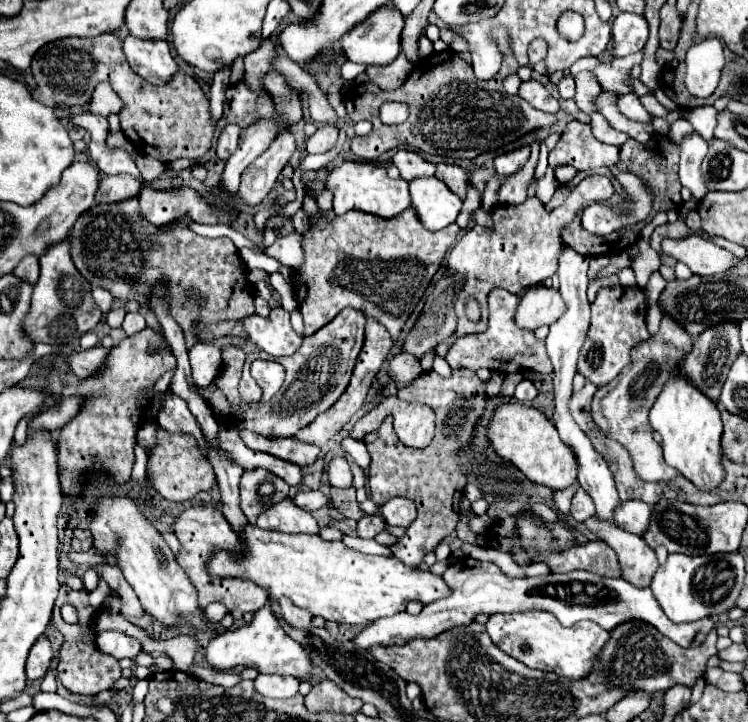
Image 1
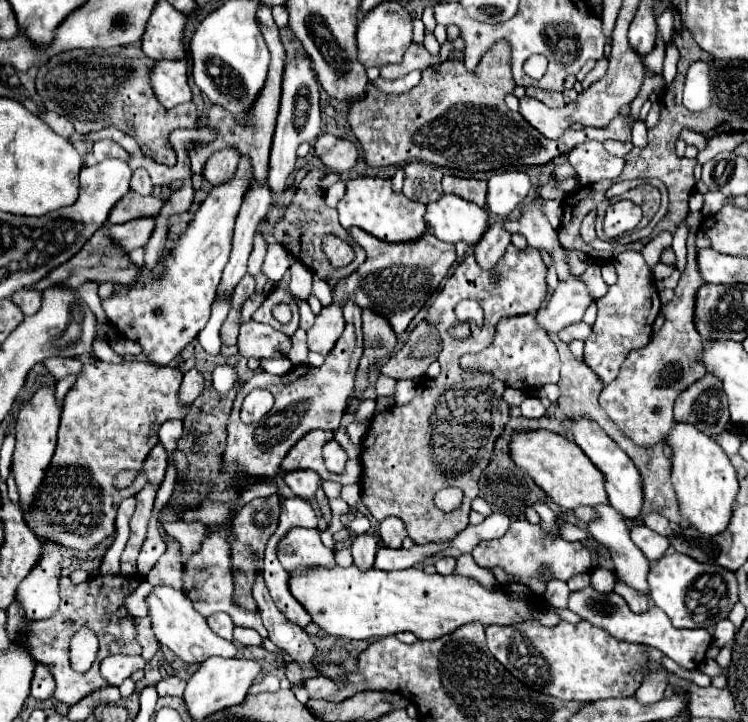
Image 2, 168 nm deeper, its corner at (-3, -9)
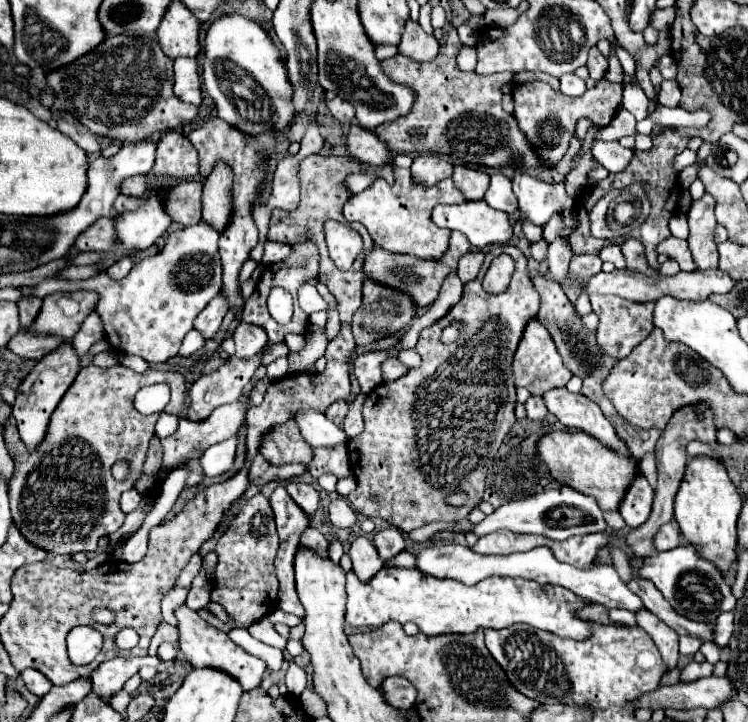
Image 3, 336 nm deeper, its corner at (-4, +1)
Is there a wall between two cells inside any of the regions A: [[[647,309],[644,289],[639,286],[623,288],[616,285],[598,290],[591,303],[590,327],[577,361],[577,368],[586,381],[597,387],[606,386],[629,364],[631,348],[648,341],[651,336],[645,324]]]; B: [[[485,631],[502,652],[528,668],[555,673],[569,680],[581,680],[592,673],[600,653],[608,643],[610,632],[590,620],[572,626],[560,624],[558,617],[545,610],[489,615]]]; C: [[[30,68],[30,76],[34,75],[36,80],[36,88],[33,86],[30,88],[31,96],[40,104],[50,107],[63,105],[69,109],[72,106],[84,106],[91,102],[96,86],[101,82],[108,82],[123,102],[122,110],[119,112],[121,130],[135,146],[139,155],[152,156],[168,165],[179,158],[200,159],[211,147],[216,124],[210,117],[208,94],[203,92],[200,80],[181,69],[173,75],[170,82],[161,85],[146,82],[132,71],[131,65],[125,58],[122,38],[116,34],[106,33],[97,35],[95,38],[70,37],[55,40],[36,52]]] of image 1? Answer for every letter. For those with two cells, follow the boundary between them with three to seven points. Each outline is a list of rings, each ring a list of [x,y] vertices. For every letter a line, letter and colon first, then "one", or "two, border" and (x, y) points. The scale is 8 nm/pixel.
A: one
B: one
C: one

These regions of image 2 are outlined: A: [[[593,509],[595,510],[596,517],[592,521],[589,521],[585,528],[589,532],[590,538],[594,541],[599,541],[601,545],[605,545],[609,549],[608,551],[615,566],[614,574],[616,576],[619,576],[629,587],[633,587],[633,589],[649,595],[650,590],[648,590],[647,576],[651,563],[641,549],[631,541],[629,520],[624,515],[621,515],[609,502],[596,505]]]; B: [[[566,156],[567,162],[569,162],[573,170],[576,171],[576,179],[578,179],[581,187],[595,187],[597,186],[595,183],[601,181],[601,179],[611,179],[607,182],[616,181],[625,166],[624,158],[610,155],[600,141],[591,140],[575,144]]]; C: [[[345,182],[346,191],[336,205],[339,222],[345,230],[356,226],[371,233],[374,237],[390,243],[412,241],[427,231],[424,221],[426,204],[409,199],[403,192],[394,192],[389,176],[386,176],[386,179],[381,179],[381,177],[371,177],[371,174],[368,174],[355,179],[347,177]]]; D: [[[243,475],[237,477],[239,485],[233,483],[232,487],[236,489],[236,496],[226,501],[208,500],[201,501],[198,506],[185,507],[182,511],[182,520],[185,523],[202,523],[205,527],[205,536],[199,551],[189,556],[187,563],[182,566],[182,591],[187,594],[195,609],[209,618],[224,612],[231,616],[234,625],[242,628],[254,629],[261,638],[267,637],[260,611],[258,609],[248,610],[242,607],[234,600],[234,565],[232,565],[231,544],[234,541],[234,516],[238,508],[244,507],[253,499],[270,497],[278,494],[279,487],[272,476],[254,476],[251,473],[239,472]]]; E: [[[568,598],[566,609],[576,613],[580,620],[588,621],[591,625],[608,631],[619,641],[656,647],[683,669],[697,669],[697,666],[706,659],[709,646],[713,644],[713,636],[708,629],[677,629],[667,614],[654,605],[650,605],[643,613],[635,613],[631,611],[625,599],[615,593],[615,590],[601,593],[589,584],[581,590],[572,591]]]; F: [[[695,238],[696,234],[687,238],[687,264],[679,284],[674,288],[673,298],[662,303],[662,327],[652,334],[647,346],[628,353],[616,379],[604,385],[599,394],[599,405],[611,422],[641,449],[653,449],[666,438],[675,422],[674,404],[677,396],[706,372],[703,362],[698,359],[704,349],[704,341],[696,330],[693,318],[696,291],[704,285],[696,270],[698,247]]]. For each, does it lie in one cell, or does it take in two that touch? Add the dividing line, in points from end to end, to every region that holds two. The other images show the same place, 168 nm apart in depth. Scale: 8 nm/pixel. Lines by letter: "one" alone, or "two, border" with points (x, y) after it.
A: one
B: one
C: one
D: one
E: one
F: one

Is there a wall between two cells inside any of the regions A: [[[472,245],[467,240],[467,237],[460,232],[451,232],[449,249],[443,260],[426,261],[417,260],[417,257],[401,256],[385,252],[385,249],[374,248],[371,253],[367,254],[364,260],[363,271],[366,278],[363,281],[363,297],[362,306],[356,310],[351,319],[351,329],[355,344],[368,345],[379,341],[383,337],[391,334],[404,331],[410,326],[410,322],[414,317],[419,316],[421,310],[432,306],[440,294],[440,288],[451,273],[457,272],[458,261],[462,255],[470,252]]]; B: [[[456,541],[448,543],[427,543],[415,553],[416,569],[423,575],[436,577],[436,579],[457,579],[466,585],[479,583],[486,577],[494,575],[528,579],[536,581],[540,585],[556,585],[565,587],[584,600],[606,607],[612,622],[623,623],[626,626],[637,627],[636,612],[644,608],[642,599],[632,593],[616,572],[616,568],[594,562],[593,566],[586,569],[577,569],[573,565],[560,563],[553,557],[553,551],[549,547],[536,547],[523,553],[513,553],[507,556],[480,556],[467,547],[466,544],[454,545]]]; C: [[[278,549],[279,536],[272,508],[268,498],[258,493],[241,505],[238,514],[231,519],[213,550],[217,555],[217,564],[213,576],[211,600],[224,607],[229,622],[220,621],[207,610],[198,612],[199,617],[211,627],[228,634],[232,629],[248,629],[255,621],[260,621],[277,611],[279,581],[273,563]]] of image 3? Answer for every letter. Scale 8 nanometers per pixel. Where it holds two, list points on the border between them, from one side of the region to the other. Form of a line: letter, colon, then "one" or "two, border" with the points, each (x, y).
A: two, border (366, 277), (379, 281), (388, 287), (407, 292), (416, 301), (416, 305), (420, 310)
B: two, border (607, 610), (610, 608), (626, 608), (635, 613)
C: one

